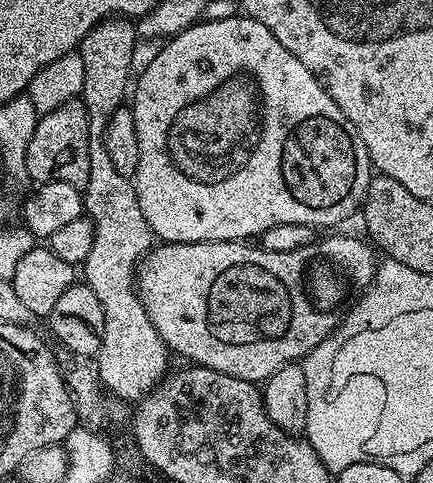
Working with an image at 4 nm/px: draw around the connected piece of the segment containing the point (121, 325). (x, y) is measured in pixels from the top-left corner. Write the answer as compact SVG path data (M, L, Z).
M109 17L107 21L100 21L83 39L80 40L80 48L78 50L82 63L86 67L86 79L84 80L84 92L82 94L82 100L84 106L88 109L88 137L90 139L90 179L86 183L86 187L82 190L84 194L84 212L86 216L92 221L94 227L94 243L90 247L88 257L82 263L82 277L90 288L94 291L94 295L98 295L98 303L102 303L102 315L104 316L104 330L102 331L102 347L99 353L94 358L94 369L98 374L98 380L105 390L109 394L113 393L116 397L121 397L124 401L132 401L131 403L139 402L141 397L145 397L147 393L152 392L161 381L164 380L166 374L169 372L170 366L168 366L168 357L170 358L170 350L164 341L158 335L158 331L154 327L154 323L150 323L150 315L146 313L146 307L140 302L140 294L137 292L136 285L136 273L138 266L141 261L144 260L144 256L149 253L153 248L154 238L152 236L152 228L150 223L146 223L146 215L142 215L142 207L138 207L138 195L136 194L135 184L129 178L119 174L114 168L114 163L110 160L110 151L106 151L106 143L104 142L104 132L106 127L110 123L110 115L114 115L114 111L118 111L125 104L126 98L130 93L130 82L134 77L134 70L132 68L132 56L134 55L135 47L137 45L138 38L136 35L135 24L131 20L123 17Z

